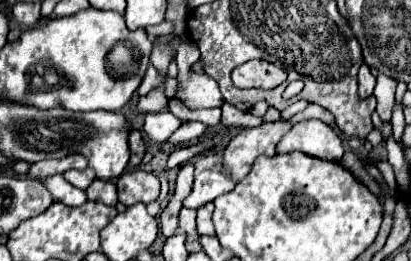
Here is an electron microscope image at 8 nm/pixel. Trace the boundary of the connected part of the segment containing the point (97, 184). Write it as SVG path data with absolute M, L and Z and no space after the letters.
M94 179L92 185L86 189L88 193L88 201L100 201L104 205L116 205L116 185L112 181L100 181Z

